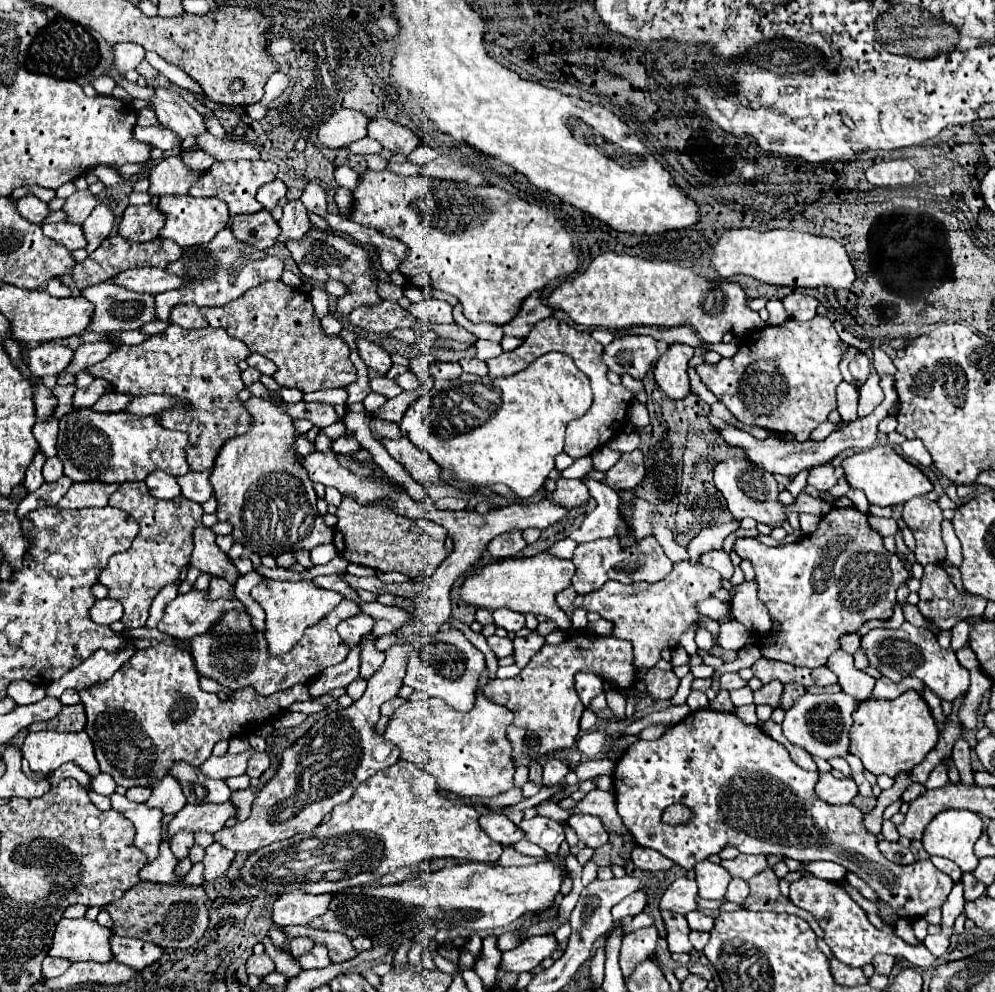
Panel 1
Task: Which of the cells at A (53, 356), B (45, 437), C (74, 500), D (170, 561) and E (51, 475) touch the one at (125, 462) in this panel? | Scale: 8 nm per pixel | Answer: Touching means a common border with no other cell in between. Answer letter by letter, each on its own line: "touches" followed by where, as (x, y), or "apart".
A: apart
B: touches (56, 438)
C: touches (97, 481)
D: touches (132, 481)
E: touches (62, 463)

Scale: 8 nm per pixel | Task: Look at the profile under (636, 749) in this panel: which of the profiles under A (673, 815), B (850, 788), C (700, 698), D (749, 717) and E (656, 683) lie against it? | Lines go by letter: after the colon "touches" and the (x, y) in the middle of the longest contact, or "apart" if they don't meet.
A: touches (676, 824)
B: touches (823, 799)
C: touches (700, 709)
D: touches (744, 721)
E: apart

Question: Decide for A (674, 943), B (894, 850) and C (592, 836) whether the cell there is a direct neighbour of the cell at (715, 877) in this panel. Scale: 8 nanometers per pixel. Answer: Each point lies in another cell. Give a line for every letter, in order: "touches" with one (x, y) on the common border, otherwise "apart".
A: apart
B: apart
C: apart

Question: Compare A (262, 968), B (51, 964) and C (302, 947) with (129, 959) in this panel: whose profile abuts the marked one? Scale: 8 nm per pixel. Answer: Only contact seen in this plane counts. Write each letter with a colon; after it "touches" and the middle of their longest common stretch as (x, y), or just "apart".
A: apart
B: apart
C: apart

